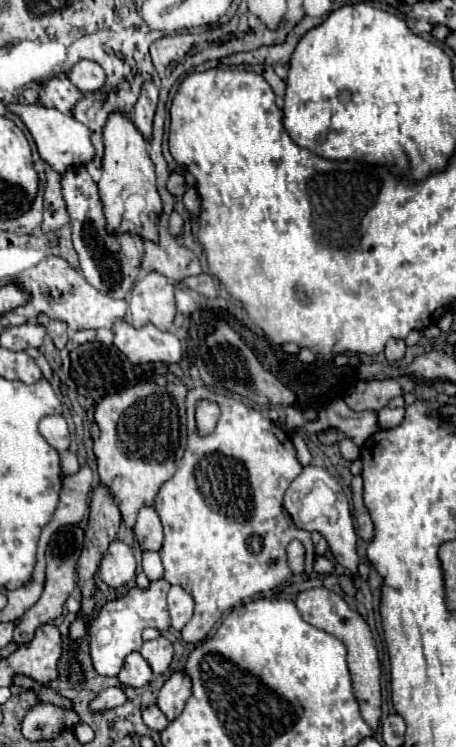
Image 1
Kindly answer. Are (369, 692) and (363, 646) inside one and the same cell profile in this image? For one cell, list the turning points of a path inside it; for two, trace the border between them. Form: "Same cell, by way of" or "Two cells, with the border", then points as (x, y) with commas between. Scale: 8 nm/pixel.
Same cell, by way of (368, 669)

